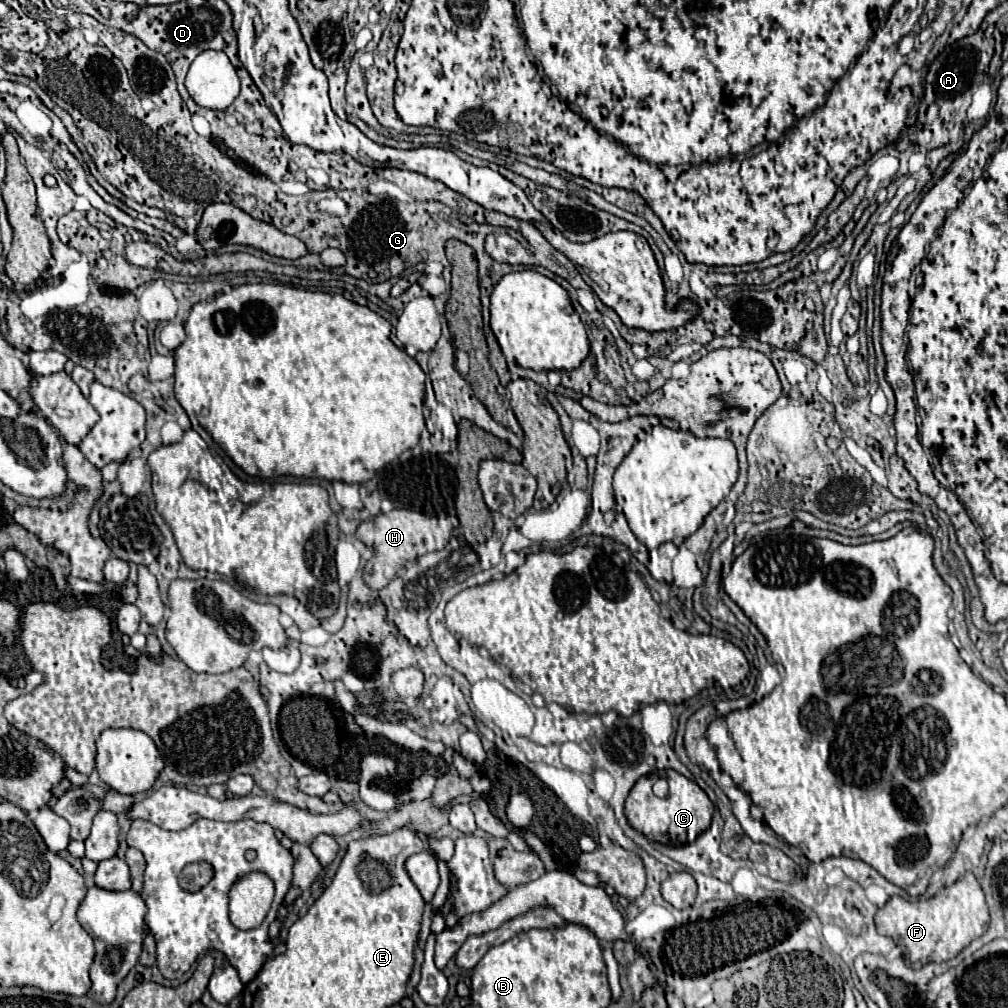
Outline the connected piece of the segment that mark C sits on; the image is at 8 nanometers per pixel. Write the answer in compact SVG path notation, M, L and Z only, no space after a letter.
M668 770L668 784L670 784L670 794L668 798L658 798L652 792L652 784L656 780L656 774L650 778L640 778L634 788L630 790L626 798L626 818L628 822L642 834L646 834L654 842L662 844L686 844L693 842L711 824L714 804L706 796L706 792L694 782L688 780L686 776Z

